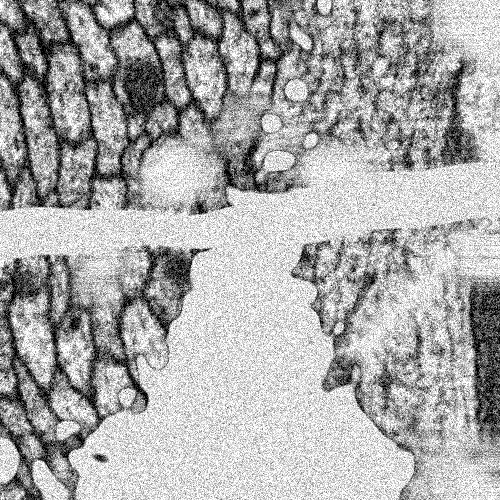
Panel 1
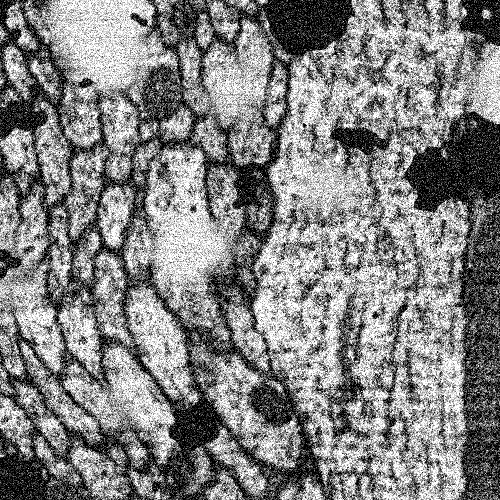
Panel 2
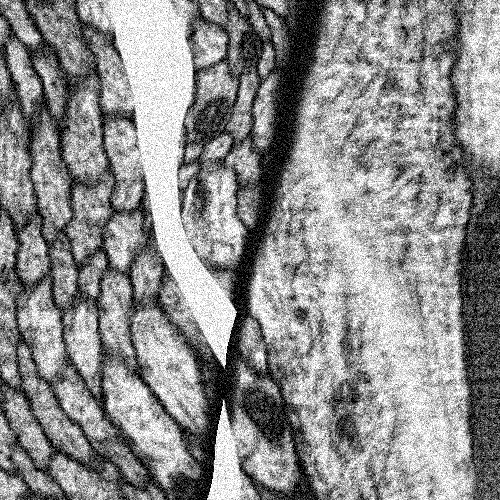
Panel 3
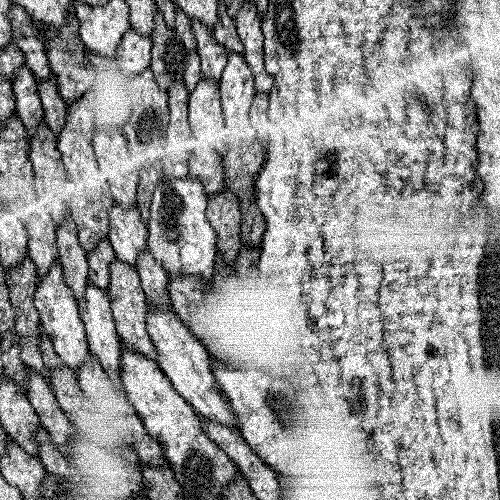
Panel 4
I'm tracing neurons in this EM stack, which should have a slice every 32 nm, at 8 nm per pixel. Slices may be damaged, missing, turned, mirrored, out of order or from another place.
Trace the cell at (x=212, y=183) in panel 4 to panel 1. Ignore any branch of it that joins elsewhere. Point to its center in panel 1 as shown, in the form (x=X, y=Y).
(x=194, y=128)

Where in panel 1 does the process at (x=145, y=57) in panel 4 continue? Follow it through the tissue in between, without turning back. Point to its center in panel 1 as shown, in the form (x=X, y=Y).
(x=116, y=6)

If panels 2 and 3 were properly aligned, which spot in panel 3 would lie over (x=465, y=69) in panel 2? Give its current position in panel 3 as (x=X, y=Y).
(x=448, y=43)

